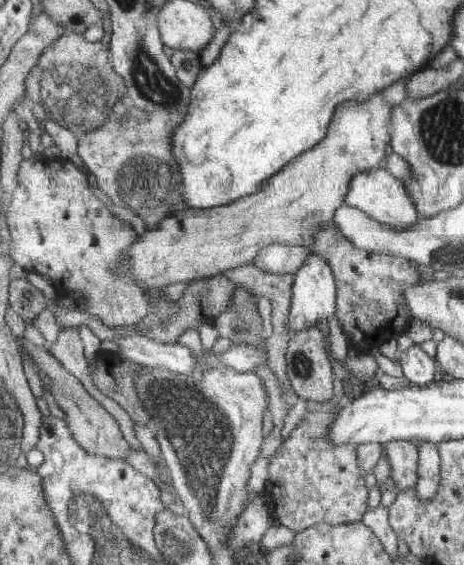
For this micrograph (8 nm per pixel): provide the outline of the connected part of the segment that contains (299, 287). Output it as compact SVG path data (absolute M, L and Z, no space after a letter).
M313 254L296 271L295 275L296 279L292 288L292 313L288 326L292 331L291 335L321 326L324 321L327 321L327 318L331 318L333 315L337 319L338 283L330 263L324 257Z

